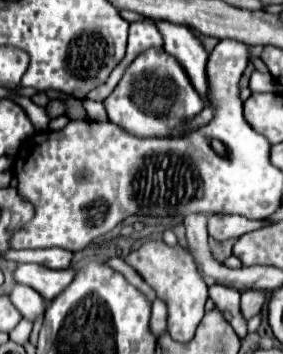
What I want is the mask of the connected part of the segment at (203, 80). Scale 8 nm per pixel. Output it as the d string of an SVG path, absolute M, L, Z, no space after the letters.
M157 22L157 28L163 34L163 42L165 42L163 50L183 66L201 100L209 104L209 78L207 78L209 54L203 50L201 42L187 26Z

